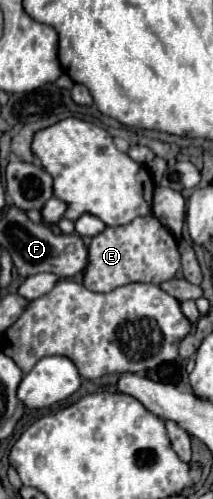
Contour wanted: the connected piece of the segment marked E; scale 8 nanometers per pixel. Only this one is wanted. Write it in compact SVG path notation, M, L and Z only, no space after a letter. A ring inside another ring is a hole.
M152 214L136 218L134 222L126 224L126 226L106 226L100 234L96 234L88 246L90 252L90 264L82 276L82 284L92 290L92 292L110 292L118 286L124 284L132 284L132 282L142 282L142 284L156 284L160 286L164 280L172 280L176 276L176 272L180 270L180 252L178 252L178 244L176 238L172 236L172 232Z

